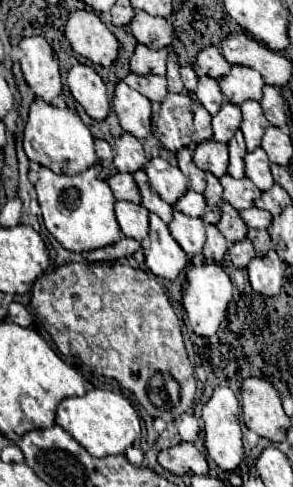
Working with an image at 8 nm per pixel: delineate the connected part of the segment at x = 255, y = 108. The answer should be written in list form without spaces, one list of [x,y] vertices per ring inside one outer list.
[[[247,100],[245,104],[241,104],[241,112],[243,112],[241,132],[245,136],[247,150],[251,152],[251,150],[255,150],[261,144],[261,136],[263,136],[265,128],[269,126],[269,122],[263,116],[261,104],[257,100]]]

